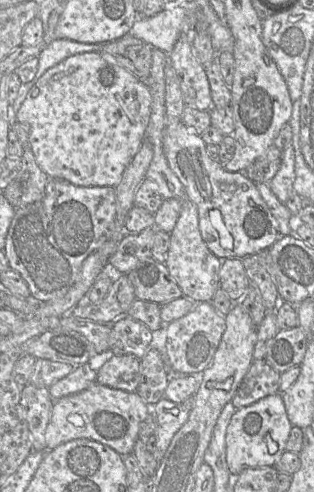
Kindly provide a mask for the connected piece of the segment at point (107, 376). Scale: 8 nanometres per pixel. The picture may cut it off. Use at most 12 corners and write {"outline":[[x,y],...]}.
{"outline":[[113,355],[97,371],[96,382],[135,392],[141,362]]}

